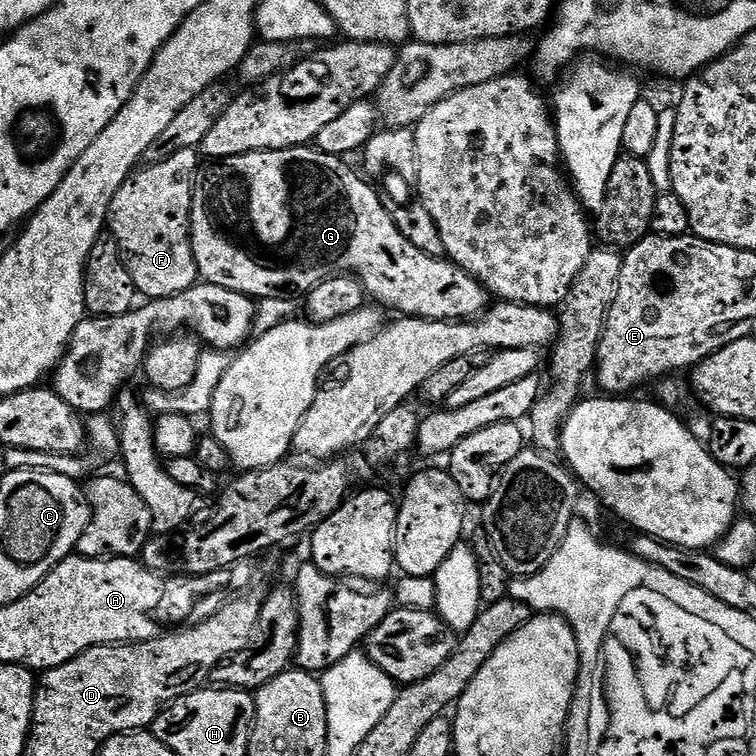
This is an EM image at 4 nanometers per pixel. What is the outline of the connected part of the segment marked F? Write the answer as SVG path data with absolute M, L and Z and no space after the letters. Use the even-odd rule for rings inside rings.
M197 149L178 150L178 154L170 154L166 162L137 167L118 194L114 194L107 227L120 247L120 255L124 257L126 270L130 270L137 293L148 300L176 296L198 283L190 225L192 183L201 163Z

